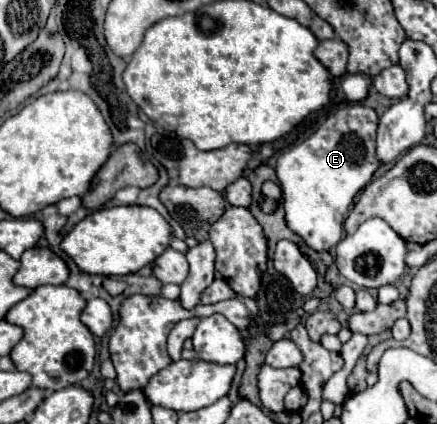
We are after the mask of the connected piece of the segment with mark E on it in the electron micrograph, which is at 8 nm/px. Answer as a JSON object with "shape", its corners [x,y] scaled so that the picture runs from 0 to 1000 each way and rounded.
{"shape":[[[826,245],[776,255],[716,321],[634,377],[629,401],[648,443],[657,528],[725,594],[757,590],[780,566],[785,519],[812,458],[849,429],[872,387],[858,363],[863,288],[854,255]]]}

